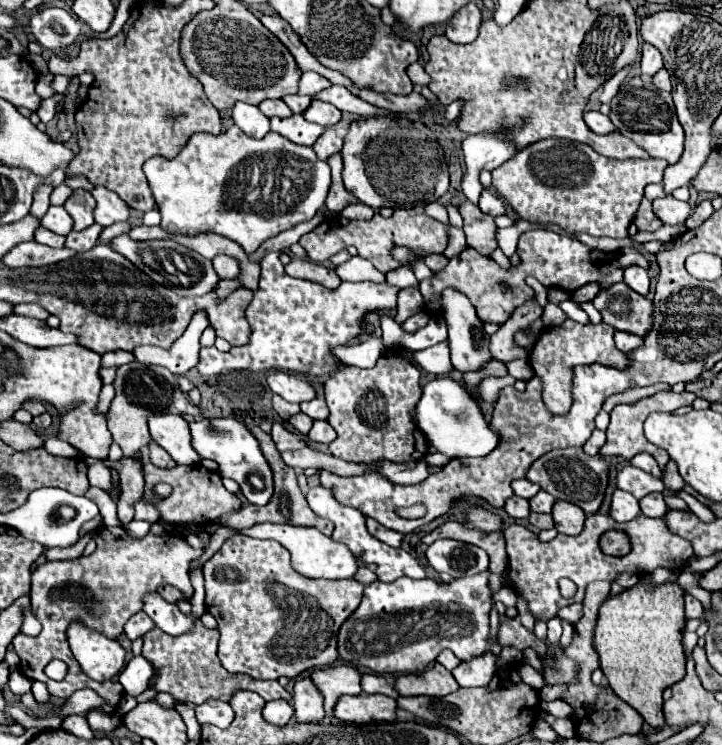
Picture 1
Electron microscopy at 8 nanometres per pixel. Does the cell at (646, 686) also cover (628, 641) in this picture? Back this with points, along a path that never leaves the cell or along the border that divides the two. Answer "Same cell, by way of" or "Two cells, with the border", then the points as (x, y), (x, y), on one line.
Same cell, by way of (641, 680)

